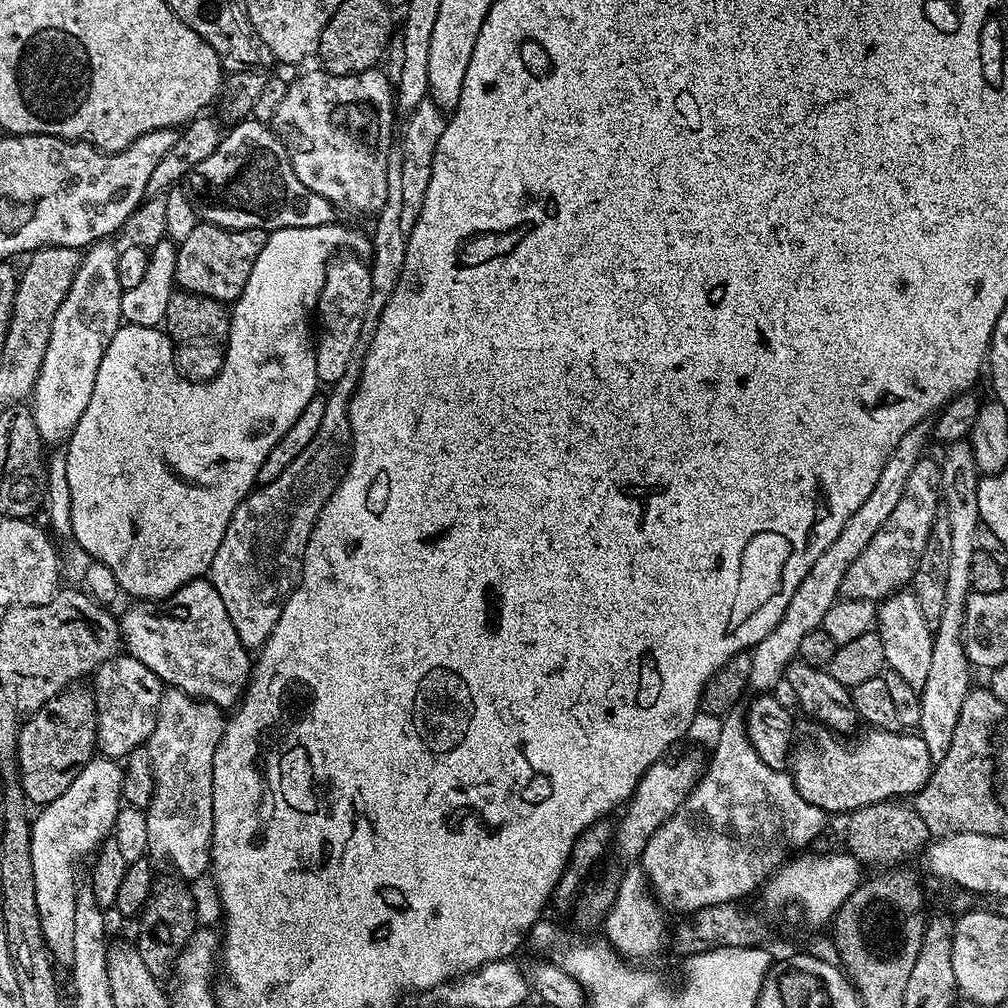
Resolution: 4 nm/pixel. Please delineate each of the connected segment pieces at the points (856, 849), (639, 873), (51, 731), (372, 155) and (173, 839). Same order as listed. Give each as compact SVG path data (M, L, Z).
M899 799L883 800L870 806L856 808L847 817L847 851L861 862L867 860L904 860L929 843L930 833L926 822L918 818L911 803Z
M632 866L628 873L621 878L620 884L615 885L616 897L612 903L612 909L602 921L603 935L609 944L625 961L642 962L660 952L660 947L666 944L666 932L664 934L665 909L652 895L648 886L648 877L645 876L643 867Z
M76 690L60 693L21 725L16 756L19 758L21 784L31 805L43 806L58 798L95 755L95 697L91 693L72 691Z
M375 67L345 76L323 70L304 72L296 81L293 79L289 83L286 98L282 98L278 114L274 114L272 119L271 127L283 140L294 174L298 174L302 186L314 190L314 194L322 194L322 198L329 200L332 207L341 213L361 212L371 217L380 212L386 202L386 162L390 146L394 143L392 123L398 112L394 107L393 81L380 71Z
M169 687L160 699L156 725L146 745L150 750L150 759L154 761L154 794L146 809L148 851L153 861L165 860L180 875L177 877L188 882L198 879L203 872L207 873L212 862L214 754L218 754L218 746L224 737L225 723L225 713L216 705L196 700L177 688Z

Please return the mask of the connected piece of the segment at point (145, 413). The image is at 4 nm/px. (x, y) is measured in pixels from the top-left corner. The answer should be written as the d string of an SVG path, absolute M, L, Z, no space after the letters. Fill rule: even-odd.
M333 222L326 226L310 226L309 228L280 228L277 232L268 233L268 241L262 246L262 254L258 254L258 262L254 262L254 270L250 274L250 278L246 282L246 290L242 290L242 294L234 301L230 308L232 321L228 327L228 338L226 341L226 351L224 352L224 365L221 372L218 373L213 380L205 380L197 382L189 380L176 366L176 351L174 341L171 336L165 334L159 327L147 328L146 326L138 326L125 323L114 334L114 338L110 338L110 346L106 346L106 354L102 358L102 362L98 366L98 378L94 378L94 394L90 394L90 402L86 402L86 410L82 414L82 418L78 418L78 422L72 427L72 435L66 441L68 453L63 453L62 459L66 462L66 479L70 486L70 522L72 523L71 539L76 539L76 544L80 547L79 551L84 556L91 558L98 563L104 563L114 572L117 579L117 586L121 593L126 597L133 596L131 599L136 602L159 602L167 600L173 596L179 588L186 586L192 580L198 580L209 575L212 563L214 562L214 554L218 550L218 546L222 546L222 538L226 534L226 526L230 526L230 518L234 514L234 510L238 510L238 506L248 497L249 492L257 487L260 479L260 471L262 470L262 462L266 462L266 454L270 454L270 450L274 450L274 446L278 442L278 438L282 438L282 434L286 434L286 430L290 430L290 426L294 426L294 422L298 422L298 414L302 414L302 410L306 410L306 402L310 402L318 395L318 381L316 378L316 349L314 347L314 324L310 317L315 313L316 303L320 297L322 290L322 282L326 278L326 270L328 269L328 261L332 259L336 248L339 244L345 244L345 249L351 250L355 255L364 258L371 253L372 242L367 235L364 236L360 232L351 232L348 228L343 228L340 222Z

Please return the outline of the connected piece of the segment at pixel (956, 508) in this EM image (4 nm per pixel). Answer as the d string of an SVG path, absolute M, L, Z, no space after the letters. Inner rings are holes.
M967 439L949 444L943 449L944 460L940 465L940 490L942 508L950 522L950 571L946 578L946 610L942 610L942 622L934 630L934 654L930 654L930 675L920 693L920 727L918 735L926 742L933 762L946 758L950 742L954 742L954 726L958 726L958 714L962 714L962 702L973 687L973 665L968 662L964 646L964 611L968 608L968 598L973 591L971 584L971 559L977 550L976 535L982 527L978 514L978 494L976 487L982 475L976 465L976 450Z

